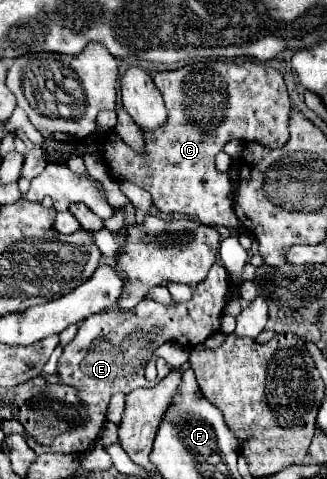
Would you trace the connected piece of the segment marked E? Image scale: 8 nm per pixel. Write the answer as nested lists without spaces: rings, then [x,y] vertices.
[[[212,265],[206,281],[192,287],[192,299],[188,303],[162,305],[150,297],[142,299],[134,309],[126,313],[118,313],[118,309],[110,307],[102,313],[94,313],[80,323],[76,337],[64,347],[64,353],[58,361],[60,383],[72,385],[78,389],[80,399],[88,405],[88,421],[82,429],[62,433],[54,439],[50,447],[38,445],[34,439],[26,437],[28,445],[40,453],[82,453],[94,445],[100,425],[106,421],[106,409],[110,397],[116,393],[130,393],[138,387],[152,387],[152,381],[146,379],[144,369],[148,361],[154,357],[154,349],[162,343],[178,343],[194,347],[202,343],[206,337],[220,331],[222,313],[226,307],[230,291],[230,277],[222,265]]]

